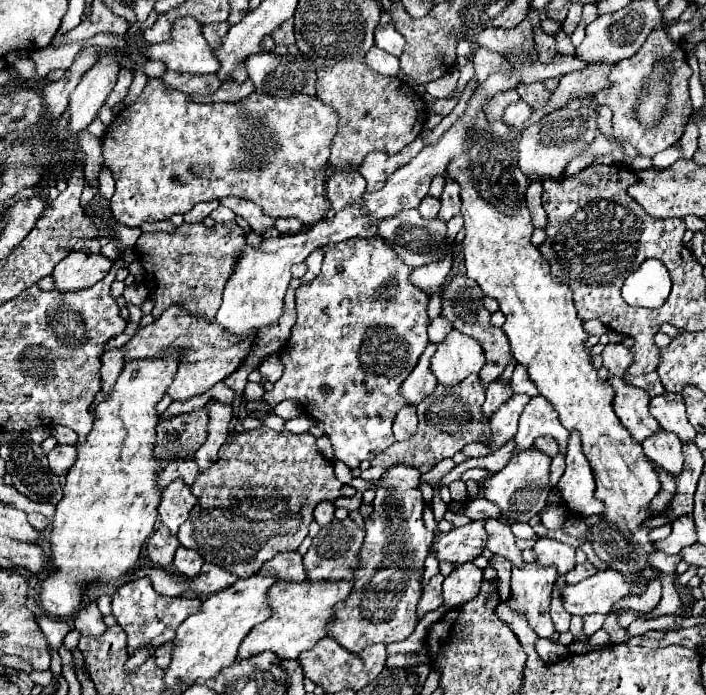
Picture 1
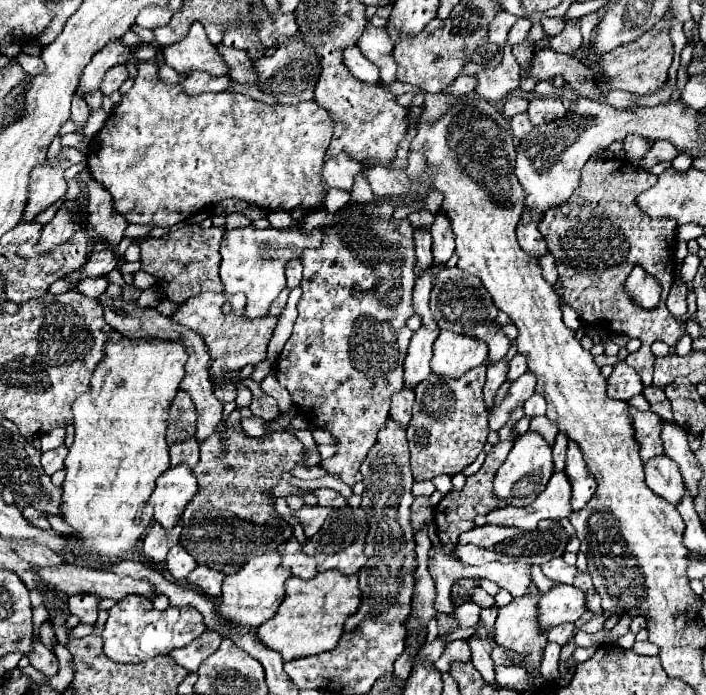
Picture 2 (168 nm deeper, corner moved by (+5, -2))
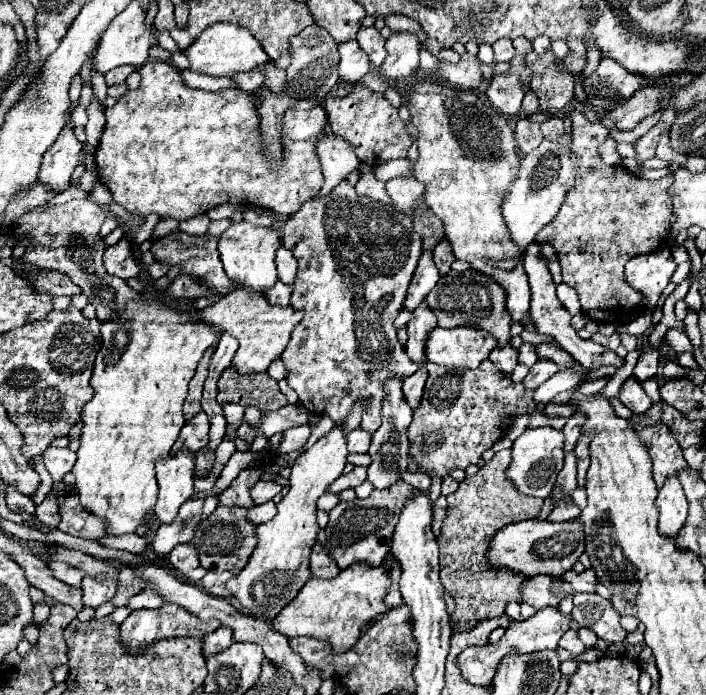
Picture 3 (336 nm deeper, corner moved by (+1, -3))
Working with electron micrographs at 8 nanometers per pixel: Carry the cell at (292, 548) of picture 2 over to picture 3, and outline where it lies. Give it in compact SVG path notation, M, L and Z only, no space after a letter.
M318 542L312 546L310 552L310 570L316 578L334 578L340 572L340 568L334 564L334 560L330 560L326 550Z

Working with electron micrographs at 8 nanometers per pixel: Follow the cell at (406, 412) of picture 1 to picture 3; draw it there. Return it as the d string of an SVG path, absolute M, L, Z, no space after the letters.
M418 368L418 372L414 372L410 378L404 380L402 390L404 390L404 398L408 402L408 406L414 410L420 404L422 398L422 388L426 382L426 368Z

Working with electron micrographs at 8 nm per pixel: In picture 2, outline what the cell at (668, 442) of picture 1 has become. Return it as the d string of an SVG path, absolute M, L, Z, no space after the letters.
M668 455L650 459L644 469L646 469L646 485L656 495L660 495L662 499L666 499L672 505L676 505L678 499L682 499L682 495L686 491L684 483L682 483L682 475L678 471L678 465Z

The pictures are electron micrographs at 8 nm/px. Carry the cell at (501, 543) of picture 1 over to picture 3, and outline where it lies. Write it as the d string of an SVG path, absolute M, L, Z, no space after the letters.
M536 574L536 576L524 578L520 582L522 600L528 602L536 610L544 608L544 606L558 606L560 600L572 592L574 590L570 588L570 584L566 584L564 580L554 578L554 576Z

